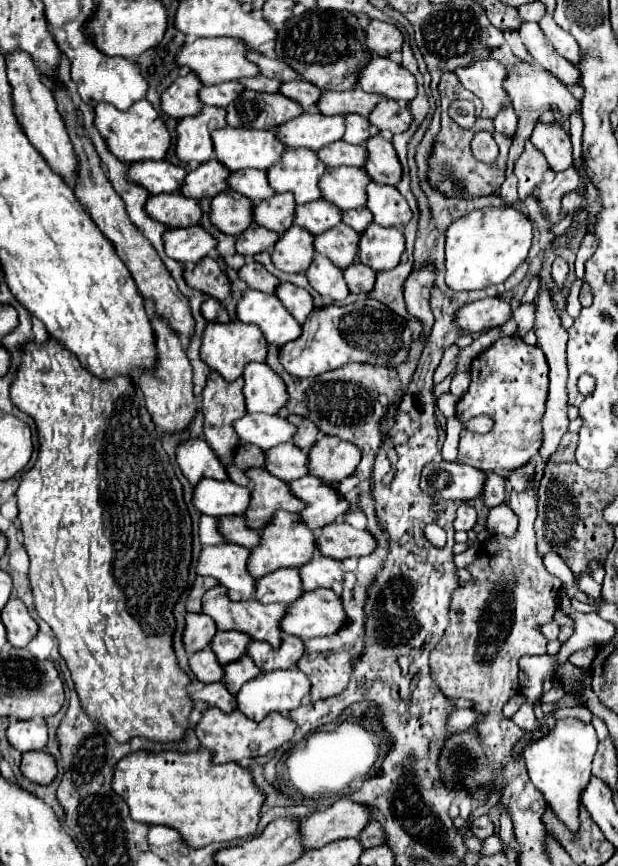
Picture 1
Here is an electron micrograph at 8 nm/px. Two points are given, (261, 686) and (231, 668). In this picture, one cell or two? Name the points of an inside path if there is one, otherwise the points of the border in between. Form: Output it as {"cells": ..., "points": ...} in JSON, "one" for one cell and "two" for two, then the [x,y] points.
{"cells":"two","points":[[236,696],[236,693],[240,692],[242,685],[247,684],[248,681],[251,681],[256,677],[259,677],[263,672]]}

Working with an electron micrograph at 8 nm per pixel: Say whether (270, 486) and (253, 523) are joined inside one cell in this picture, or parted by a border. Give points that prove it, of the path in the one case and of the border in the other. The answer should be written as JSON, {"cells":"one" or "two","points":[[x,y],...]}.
{"cells":"one","points":[[271,508]]}

